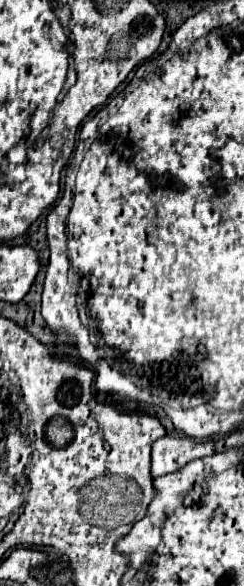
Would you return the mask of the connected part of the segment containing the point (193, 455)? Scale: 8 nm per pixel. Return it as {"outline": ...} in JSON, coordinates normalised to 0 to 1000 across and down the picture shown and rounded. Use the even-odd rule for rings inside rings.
{"outline":[[[664,746],[623,756],[623,814],[656,814],[680,807],[713,807],[754,797],[770,787],[852,780],[877,773],[877,753],[795,753],[770,746]]]}

